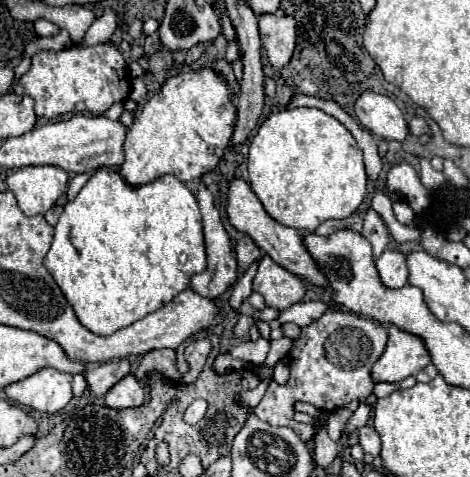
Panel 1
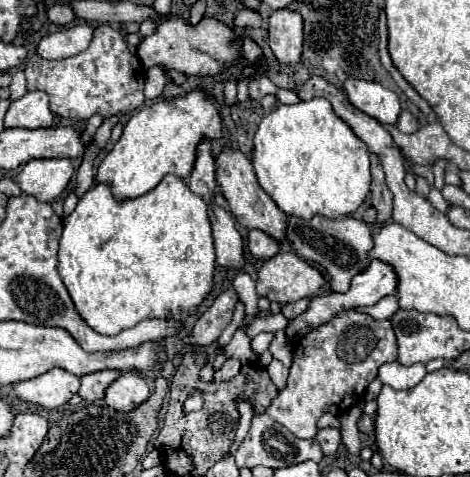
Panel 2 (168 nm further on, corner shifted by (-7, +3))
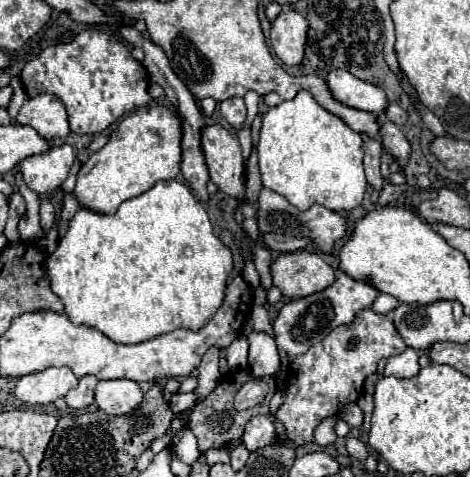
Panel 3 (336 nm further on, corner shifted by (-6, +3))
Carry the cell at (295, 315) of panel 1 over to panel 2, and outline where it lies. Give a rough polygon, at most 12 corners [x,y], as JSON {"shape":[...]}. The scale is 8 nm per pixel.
{"shape":[[397,295],[383,297],[371,307],[357,307],[375,319],[391,319],[399,309]]}

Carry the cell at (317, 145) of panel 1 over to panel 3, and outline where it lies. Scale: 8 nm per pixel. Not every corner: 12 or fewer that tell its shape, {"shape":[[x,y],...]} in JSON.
{"shape":[[306,91],[272,107],[262,185],[298,209],[358,207],[364,143]]}

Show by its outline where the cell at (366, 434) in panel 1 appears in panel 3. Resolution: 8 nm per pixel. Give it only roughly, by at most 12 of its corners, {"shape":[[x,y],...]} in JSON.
{"shape":[[356,403],[346,405],[340,417],[350,427],[362,425],[362,409]]}

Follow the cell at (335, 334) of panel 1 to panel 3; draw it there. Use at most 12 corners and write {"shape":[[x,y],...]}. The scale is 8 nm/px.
{"shape":[[364,309],[298,355],[276,417],[294,445],[406,343]]}

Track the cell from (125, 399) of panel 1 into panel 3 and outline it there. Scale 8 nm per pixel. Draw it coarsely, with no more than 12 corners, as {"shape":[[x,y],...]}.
{"shape":[[98,381],[94,403],[126,415],[142,401],[136,381]]}

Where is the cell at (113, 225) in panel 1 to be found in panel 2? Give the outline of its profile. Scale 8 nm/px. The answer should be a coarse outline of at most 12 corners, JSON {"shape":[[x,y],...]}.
{"shape":[[177,175],[63,221],[57,271],[117,335],[213,287],[207,203]]}

